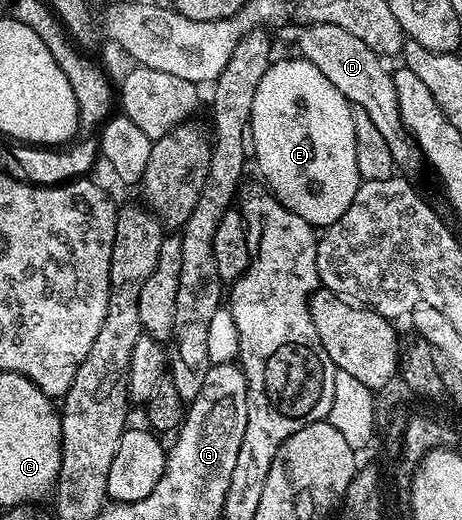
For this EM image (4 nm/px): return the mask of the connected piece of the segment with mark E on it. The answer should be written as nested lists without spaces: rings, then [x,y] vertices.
[[[303,57],[283,60],[267,68],[251,107],[249,125],[255,134],[255,165],[261,169],[268,193],[278,198],[295,216],[303,216],[314,228],[328,228],[335,224],[351,208],[355,192],[361,186],[358,161],[356,160],[355,120],[350,102]]]

